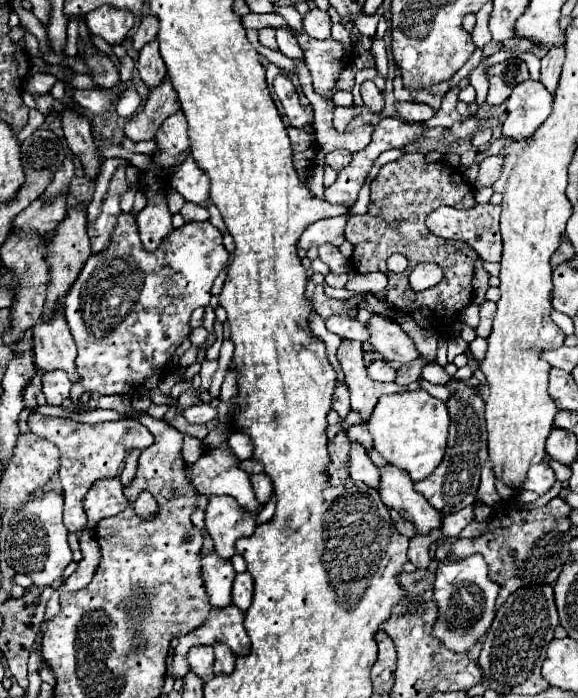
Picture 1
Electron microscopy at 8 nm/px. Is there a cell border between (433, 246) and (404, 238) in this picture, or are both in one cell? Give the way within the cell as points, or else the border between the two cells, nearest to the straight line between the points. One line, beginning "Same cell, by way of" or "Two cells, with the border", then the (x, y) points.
Same cell, by way of (418, 243)

